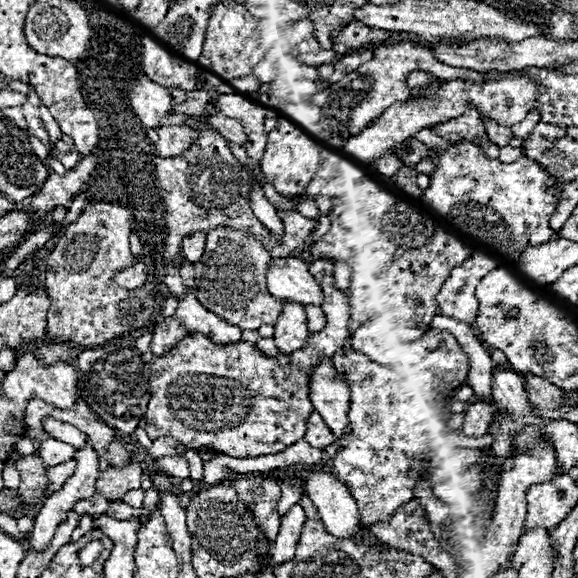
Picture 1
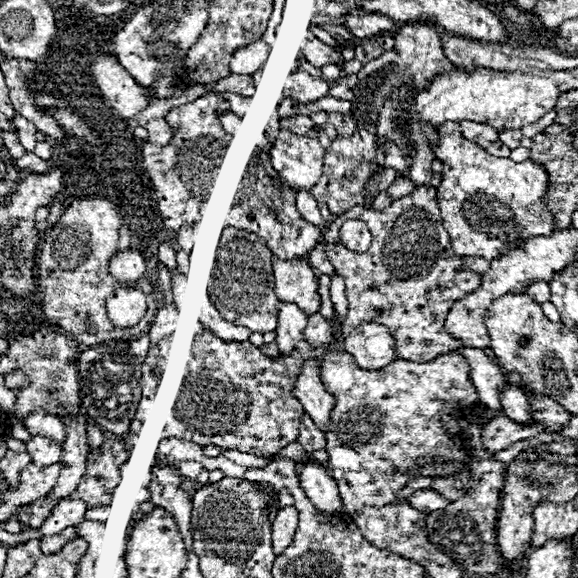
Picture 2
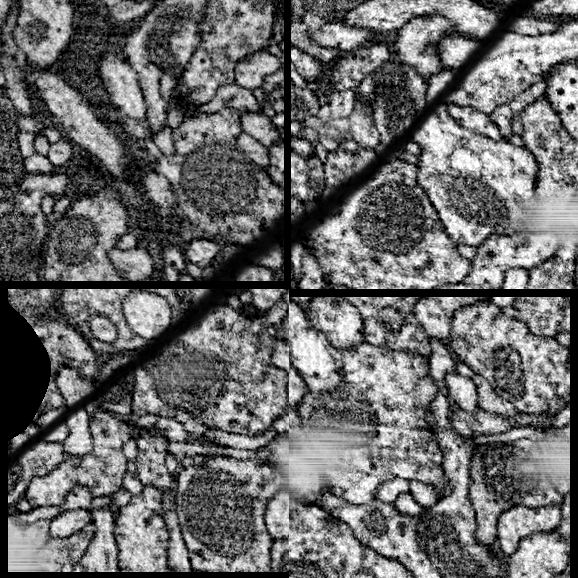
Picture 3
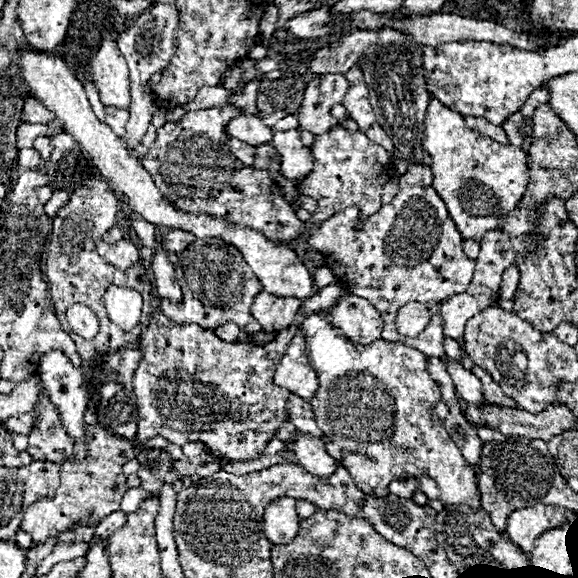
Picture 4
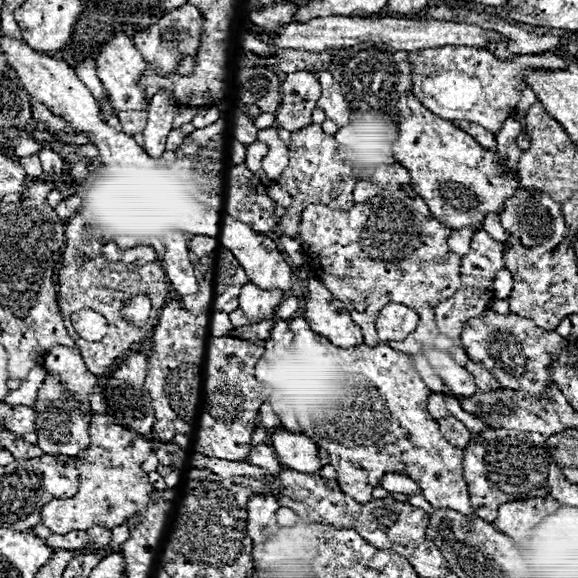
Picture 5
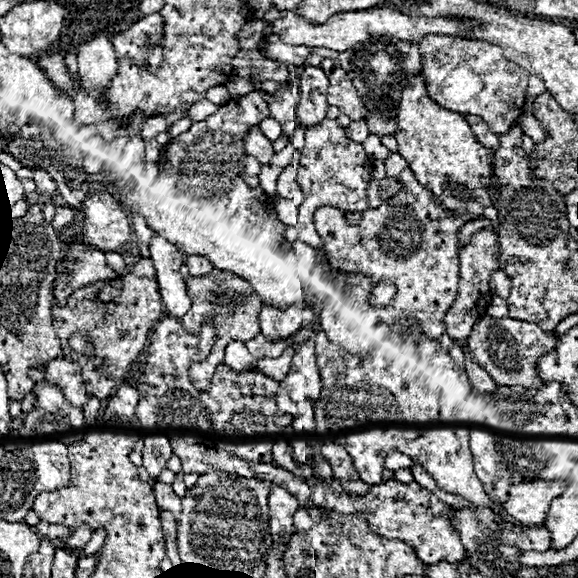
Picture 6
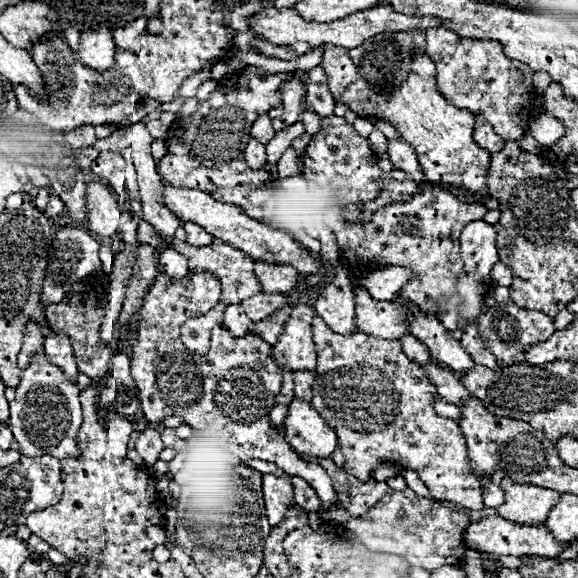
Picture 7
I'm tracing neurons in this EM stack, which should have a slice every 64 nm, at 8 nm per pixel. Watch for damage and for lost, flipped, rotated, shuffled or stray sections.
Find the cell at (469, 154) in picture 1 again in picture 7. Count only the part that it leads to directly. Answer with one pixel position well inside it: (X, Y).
(442, 136)

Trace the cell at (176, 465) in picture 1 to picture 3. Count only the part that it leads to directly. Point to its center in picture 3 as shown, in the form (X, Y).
(178, 449)

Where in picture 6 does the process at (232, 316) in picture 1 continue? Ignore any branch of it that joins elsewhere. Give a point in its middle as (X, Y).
(236, 310)

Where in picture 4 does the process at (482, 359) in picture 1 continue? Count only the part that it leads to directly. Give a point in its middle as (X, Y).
(453, 350)

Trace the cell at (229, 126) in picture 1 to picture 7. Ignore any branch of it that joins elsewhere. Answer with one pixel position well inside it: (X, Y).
(255, 155)

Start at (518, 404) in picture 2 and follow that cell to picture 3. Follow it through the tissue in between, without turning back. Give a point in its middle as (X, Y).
(462, 393)

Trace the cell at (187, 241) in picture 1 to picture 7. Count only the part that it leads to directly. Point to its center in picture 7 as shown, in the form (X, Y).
(196, 236)

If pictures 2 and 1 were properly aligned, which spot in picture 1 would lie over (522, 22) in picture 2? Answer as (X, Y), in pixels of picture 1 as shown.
(509, 9)

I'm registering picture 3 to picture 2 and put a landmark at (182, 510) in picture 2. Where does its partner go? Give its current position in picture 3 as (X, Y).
(169, 494)

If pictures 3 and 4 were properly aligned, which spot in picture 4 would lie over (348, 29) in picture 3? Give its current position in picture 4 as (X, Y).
(346, 13)

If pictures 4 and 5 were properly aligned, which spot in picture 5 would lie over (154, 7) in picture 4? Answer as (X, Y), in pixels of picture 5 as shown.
(183, 5)

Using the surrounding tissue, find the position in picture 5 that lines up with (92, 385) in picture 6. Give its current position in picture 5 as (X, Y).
(96, 362)

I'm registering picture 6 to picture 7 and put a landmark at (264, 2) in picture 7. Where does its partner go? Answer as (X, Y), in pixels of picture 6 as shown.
(260, 22)

